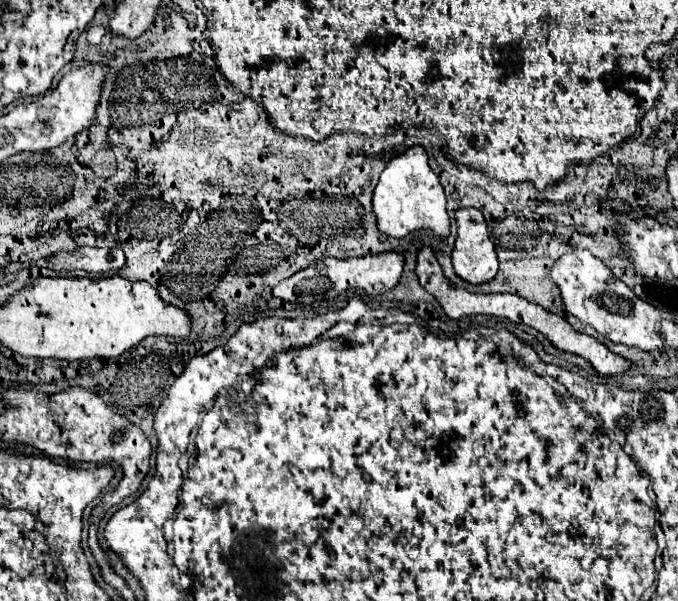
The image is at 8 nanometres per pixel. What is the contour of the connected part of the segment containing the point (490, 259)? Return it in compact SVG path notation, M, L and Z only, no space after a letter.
M477 208L455 212L457 240L453 248L453 268L469 284L483 284L497 274L495 246L489 238L483 214Z

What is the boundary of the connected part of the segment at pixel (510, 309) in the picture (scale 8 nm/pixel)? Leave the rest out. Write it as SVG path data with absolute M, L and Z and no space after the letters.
M423 246L417 254L417 268L415 268L415 274L419 278L419 284L431 294L435 296L435 300L441 304L443 312L453 318L453 320L459 320L461 316L473 316L473 314L491 314L491 316L499 316L499 318L509 318L513 322L523 322L535 330L543 330L543 324L541 320L547 320L549 314L545 312L539 312L539 306L535 306L533 302L517 296L517 294L471 294L467 292L465 288L457 288L453 286L445 276L443 276L443 270L439 266L439 262L435 260L435 254L429 246Z

